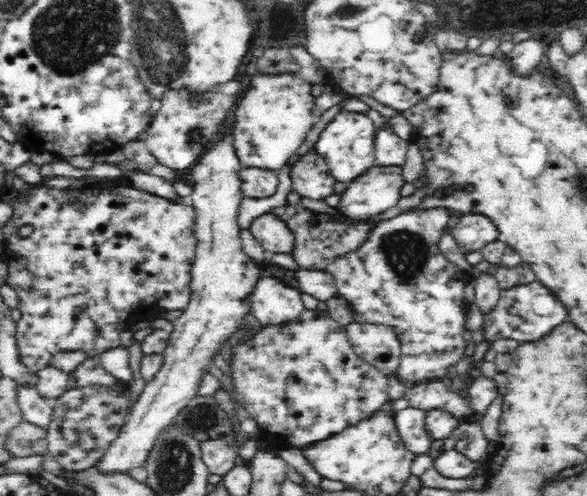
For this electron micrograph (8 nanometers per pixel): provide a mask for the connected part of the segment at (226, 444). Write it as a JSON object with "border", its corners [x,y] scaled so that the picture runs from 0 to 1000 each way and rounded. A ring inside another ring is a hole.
{"border":[[[356,883],[341,889],[344,925],[354,940],[358,956],[371,956],[380,962],[390,946],[405,935],[404,907],[390,885]]]}

